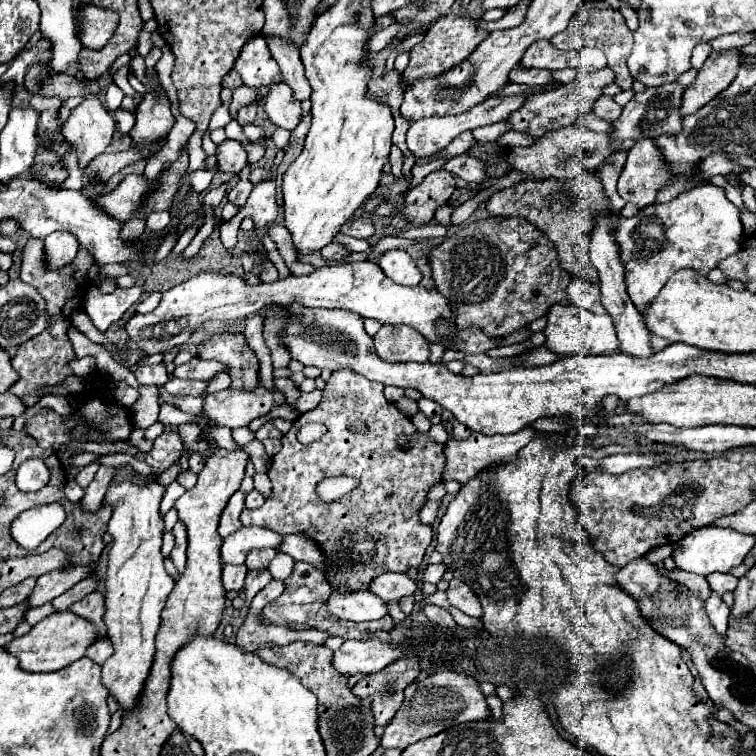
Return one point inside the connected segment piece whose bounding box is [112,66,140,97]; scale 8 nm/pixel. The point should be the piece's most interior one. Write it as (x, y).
(120, 77)

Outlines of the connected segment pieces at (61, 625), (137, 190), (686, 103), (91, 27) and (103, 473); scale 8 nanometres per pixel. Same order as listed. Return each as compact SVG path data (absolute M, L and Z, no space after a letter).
M54 612L48 618L40 620L32 630L20 638L14 638L4 650L10 652L20 660L20 668L26 672L56 672L60 668L66 668L74 660L84 656L84 650L92 640L96 640L98 634L90 622L84 622L84 618L72 614L72 612Z
M132 174L132 176L126 176L112 192L96 196L94 202L108 216L124 222L140 206L140 196L144 196L144 188L148 188L148 184L150 182L144 176Z
M730 48L726 52L712 50L704 66L700 68L696 82L684 90L680 114L690 116L698 112L702 104L708 104L708 100L720 94L736 78L738 68L740 68L738 48Z
M76 4L74 20L76 34L86 48L104 48L102 44L110 40L118 18L116 14L102 10L94 4Z
M100 466L100 470L96 472L94 480L86 488L86 494L80 502L84 510L88 510L88 512L98 512L100 510L100 502L104 498L104 488L108 488L108 476L112 476L112 468Z

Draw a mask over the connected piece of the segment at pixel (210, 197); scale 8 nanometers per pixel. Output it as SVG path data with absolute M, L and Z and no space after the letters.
M222 184L222 186L214 188L214 190L210 190L210 192L208 192L208 194L202 198L202 206L210 206L210 208L216 208L216 206L222 202L224 194L226 194L226 184Z

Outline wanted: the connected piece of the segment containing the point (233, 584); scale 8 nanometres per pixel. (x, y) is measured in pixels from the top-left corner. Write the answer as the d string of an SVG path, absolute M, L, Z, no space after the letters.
M224 564L222 570L222 584L226 590L240 590L244 586L244 578L246 578L248 568L242 564Z

